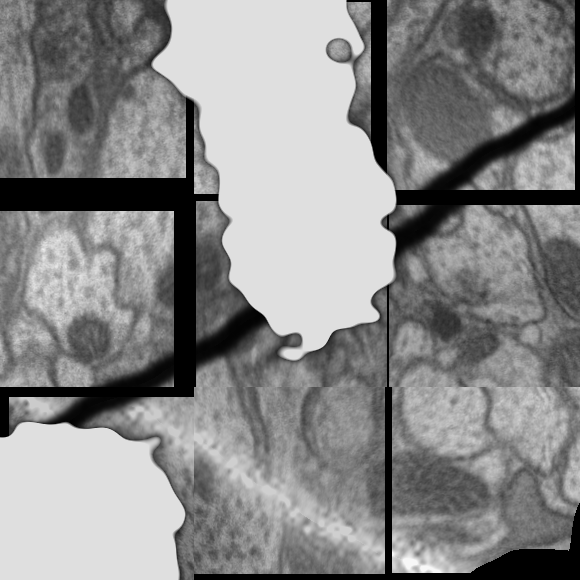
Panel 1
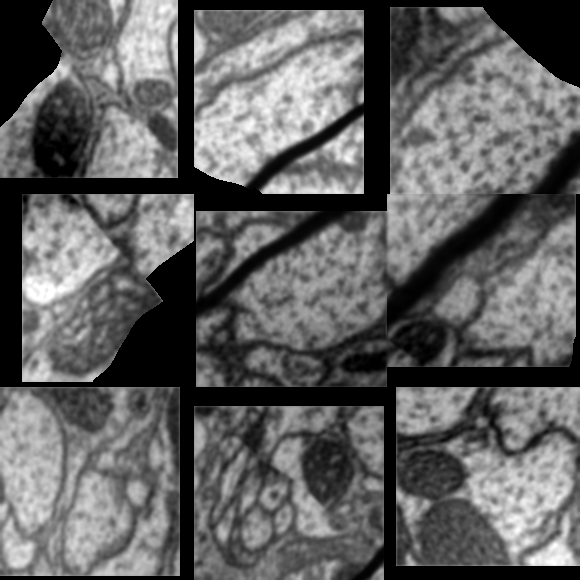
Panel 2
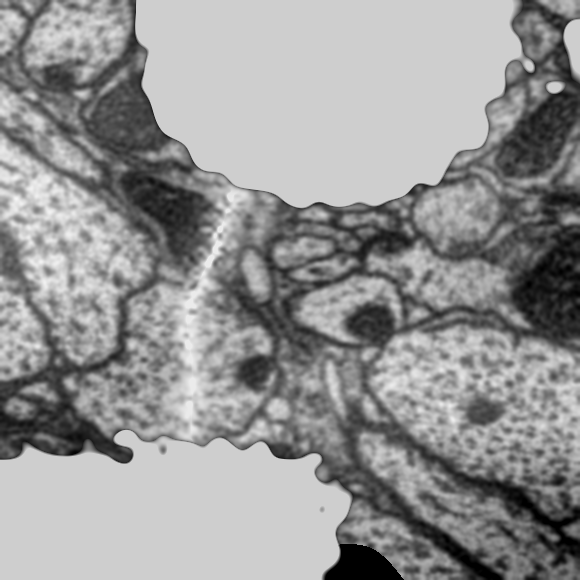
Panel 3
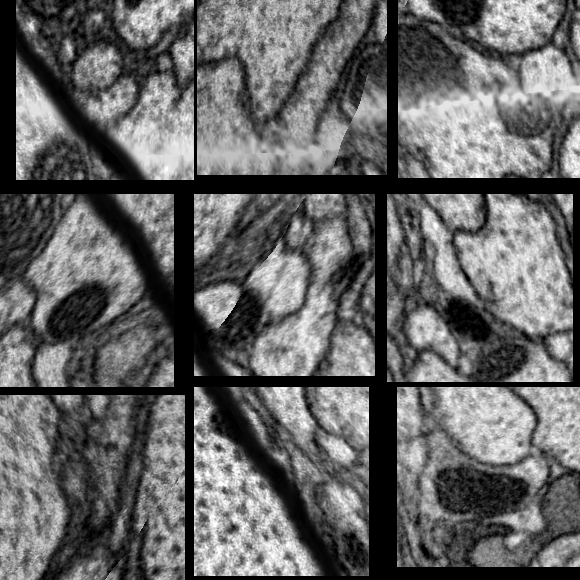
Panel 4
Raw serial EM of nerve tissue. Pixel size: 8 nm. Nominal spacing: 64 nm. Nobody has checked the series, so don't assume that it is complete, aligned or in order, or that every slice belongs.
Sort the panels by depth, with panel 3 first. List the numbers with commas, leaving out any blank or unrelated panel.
3, 1, 2, 4

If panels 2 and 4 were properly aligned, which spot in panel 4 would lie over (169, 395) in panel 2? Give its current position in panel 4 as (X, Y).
(401, 548)

